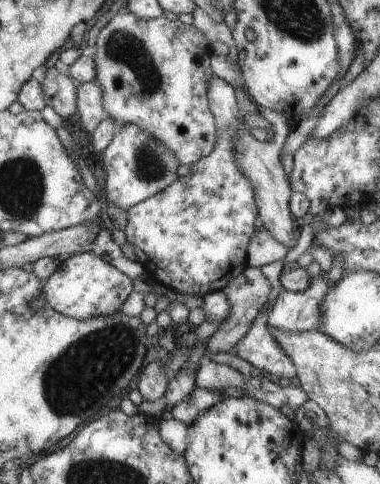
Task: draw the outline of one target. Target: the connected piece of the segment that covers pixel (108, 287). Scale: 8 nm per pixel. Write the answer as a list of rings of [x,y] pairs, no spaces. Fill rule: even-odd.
[[[92,251],[82,252],[63,258],[61,265],[43,284],[42,294],[46,298],[47,308],[62,315],[77,320],[107,318],[120,312],[123,303],[134,294],[132,280]]]

